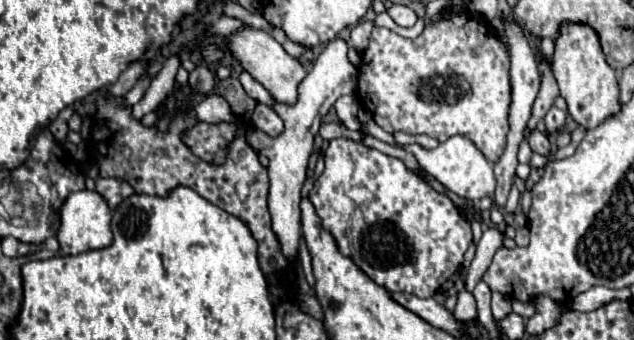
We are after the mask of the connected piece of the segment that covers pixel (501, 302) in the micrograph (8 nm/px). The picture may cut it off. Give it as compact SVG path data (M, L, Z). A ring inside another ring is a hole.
M493 292L491 298L491 311L494 319L499 320L512 312L512 300L498 292Z

